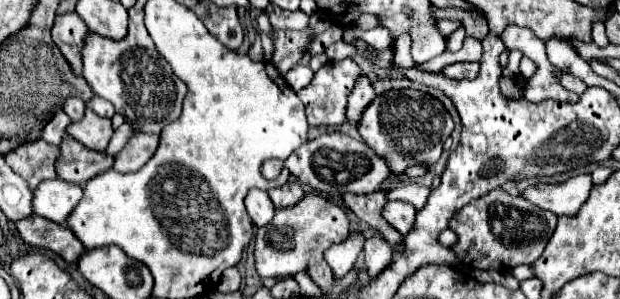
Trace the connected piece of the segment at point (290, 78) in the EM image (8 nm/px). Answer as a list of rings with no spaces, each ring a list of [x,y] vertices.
[[[299,64],[299,66],[295,66],[295,68],[291,68],[287,74],[285,74],[285,80],[287,80],[287,84],[291,86],[291,90],[301,90],[301,88],[305,88],[309,82],[311,82],[311,78],[313,78],[313,70],[309,68],[309,66],[305,66],[305,64]]]

